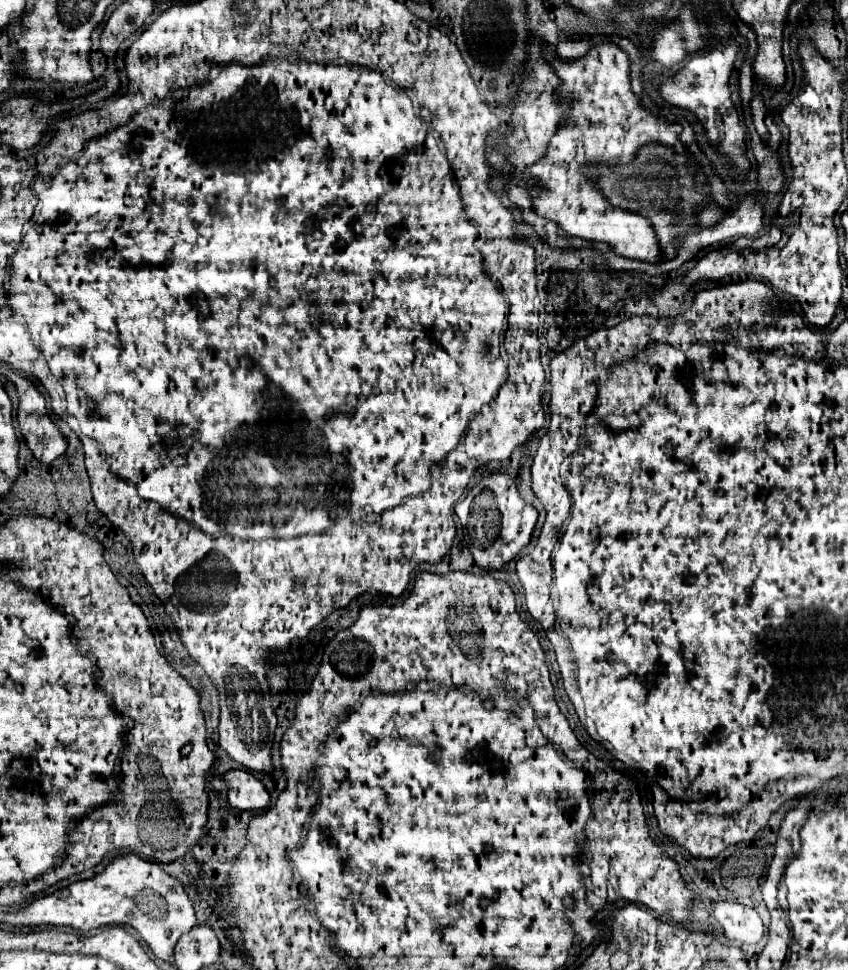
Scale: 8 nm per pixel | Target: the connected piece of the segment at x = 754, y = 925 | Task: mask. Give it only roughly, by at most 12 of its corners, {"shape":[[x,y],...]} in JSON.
{"shape":[[718,902],[728,940],[758,944],[762,918],[750,906]]}

